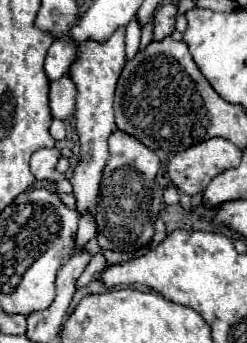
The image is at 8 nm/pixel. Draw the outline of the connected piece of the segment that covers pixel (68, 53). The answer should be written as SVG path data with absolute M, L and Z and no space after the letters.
M54 40L44 60L44 72L48 80L58 80L68 72L68 66L76 58L76 48L68 40Z

